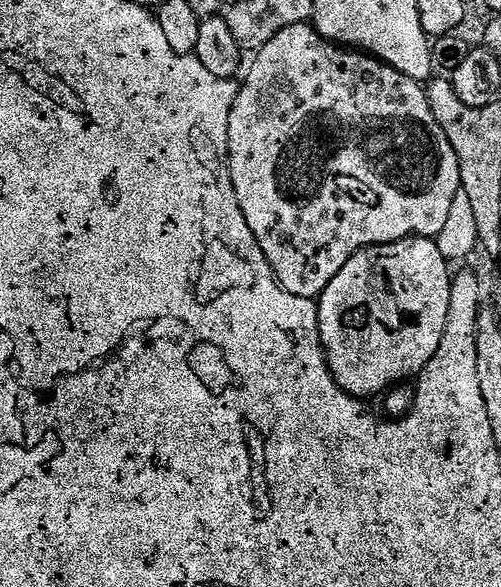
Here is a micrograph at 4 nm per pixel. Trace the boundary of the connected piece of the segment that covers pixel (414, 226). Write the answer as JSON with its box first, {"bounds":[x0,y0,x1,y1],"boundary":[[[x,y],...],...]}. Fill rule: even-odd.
{"bounds":[230,22,462,300],"boundary":[[[305,22],[295,24],[286,30],[282,30],[277,34],[265,48],[259,49],[255,53],[256,61],[252,64],[252,73],[248,76],[244,88],[239,89],[236,98],[236,109],[232,111],[232,129],[230,130],[230,138],[232,139],[232,185],[236,191],[238,202],[242,206],[242,214],[246,218],[246,222],[250,226],[250,230],[254,234],[254,238],[262,246],[262,252],[266,254],[266,258],[270,262],[270,266],[276,275],[276,281],[282,287],[294,294],[298,298],[306,298],[307,300],[316,300],[324,291],[334,282],[334,278],[340,273],[342,268],[346,266],[346,262],[350,262],[352,258],[357,256],[359,252],[369,248],[375,248],[381,244],[397,244],[400,240],[409,238],[436,238],[446,226],[446,222],[450,218],[450,210],[454,206],[456,197],[461,195],[462,185],[460,182],[460,159],[454,150],[454,146],[450,146],[450,138],[446,138],[446,130],[442,130],[442,126],[438,126],[438,118],[434,118],[434,110],[428,101],[428,94],[425,85],[419,80],[412,80],[409,76],[404,76],[398,70],[394,70],[385,64],[384,61],[376,59],[375,56],[361,54],[356,50],[349,50],[347,47],[333,44],[331,40],[325,40],[311,23]]]}

